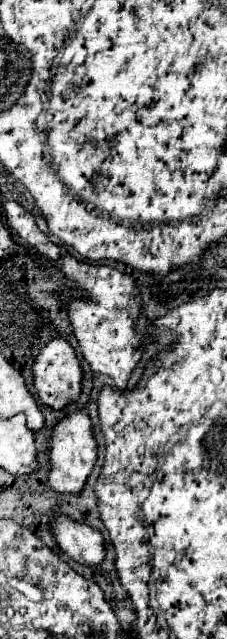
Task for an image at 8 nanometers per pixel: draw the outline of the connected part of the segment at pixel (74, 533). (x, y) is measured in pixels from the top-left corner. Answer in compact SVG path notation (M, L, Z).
M56 515L52 521L52 533L60 549L80 565L96 567L106 559L102 533L84 523L76 523L64 515Z

